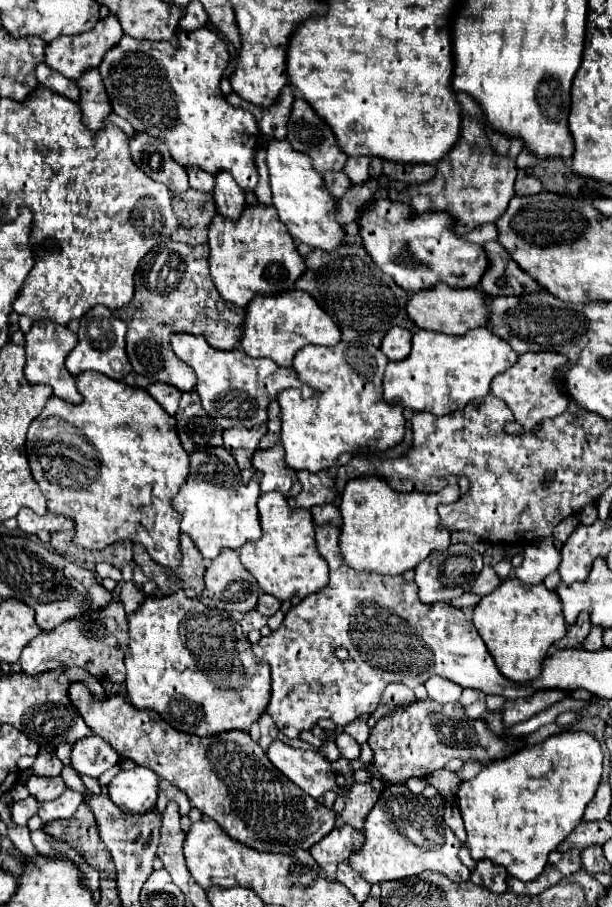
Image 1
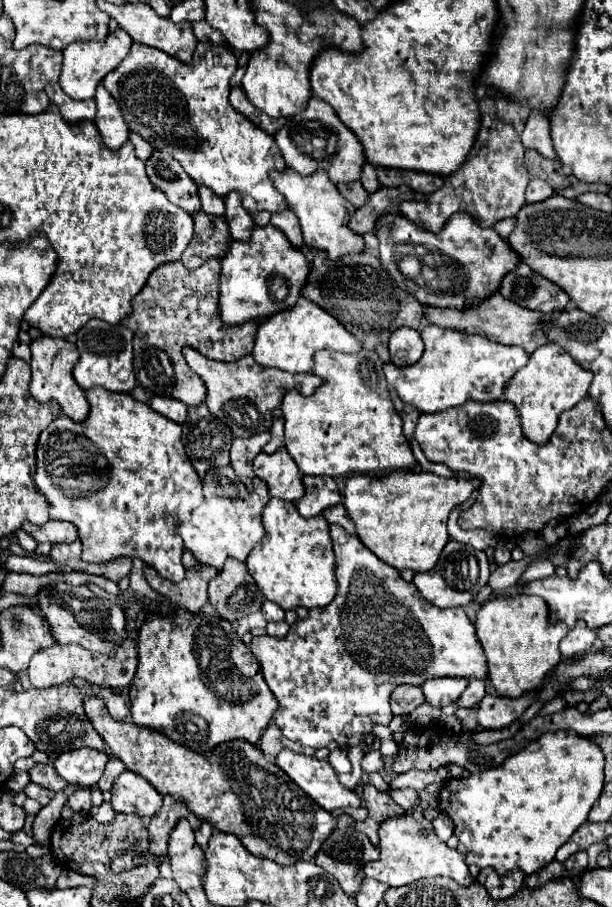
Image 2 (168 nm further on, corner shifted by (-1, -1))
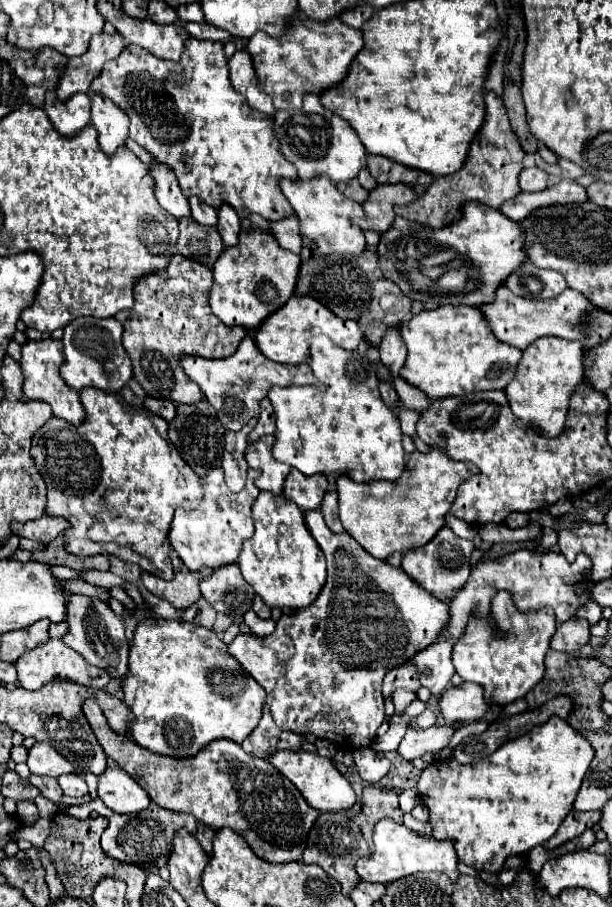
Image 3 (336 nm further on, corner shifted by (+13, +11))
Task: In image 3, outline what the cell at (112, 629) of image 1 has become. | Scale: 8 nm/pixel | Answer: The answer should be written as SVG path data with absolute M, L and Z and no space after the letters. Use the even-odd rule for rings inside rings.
M48 639L42 647L36 647L34 651L28 651L26 655L22 655L22 659L16 661L16 669L18 669L20 685L28 691L36 691L56 679L60 679L60 681L68 679L68 681L74 681L74 683L80 683L86 687L94 687L94 689L104 689L110 681L106 671L90 667L76 651L70 651L70 647L66 647L60 639Z

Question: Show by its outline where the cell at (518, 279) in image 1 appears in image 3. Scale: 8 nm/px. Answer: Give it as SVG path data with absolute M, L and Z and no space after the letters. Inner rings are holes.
M530 261L522 265L518 271L514 271L514 275L510 275L510 279L504 285L514 295L526 299L542 299L542 301L554 299L568 287L560 273L550 269L540 269Z

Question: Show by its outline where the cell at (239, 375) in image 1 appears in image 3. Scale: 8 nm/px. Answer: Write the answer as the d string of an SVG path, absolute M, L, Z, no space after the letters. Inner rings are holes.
M252 335L244 337L244 341L238 345L238 351L232 357L224 359L182 357L182 369L194 383L198 383L198 387L206 395L206 401L216 409L220 423L230 431L240 431L252 417L258 417L260 401L268 395L268 391L274 385L290 387L314 383L314 375L306 365L300 371L300 367L282 367L280 363L266 359L258 351L258 345Z

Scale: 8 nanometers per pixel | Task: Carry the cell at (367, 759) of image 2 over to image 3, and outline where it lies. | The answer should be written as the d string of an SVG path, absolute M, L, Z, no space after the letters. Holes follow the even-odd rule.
M372 747L354 751L354 761L356 761L356 769L358 769L362 781L366 781L368 785L378 783L382 777L388 775L388 769L390 769L390 761L382 755L378 755Z

